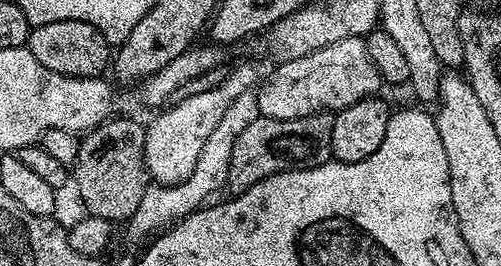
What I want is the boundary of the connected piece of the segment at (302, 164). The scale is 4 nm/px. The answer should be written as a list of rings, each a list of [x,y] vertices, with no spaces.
[[[324,112],[310,114],[293,120],[257,117],[237,136],[233,144],[233,156],[229,156],[227,186],[232,191],[248,190],[261,180],[286,170],[311,170],[332,161],[333,120],[335,114]]]

